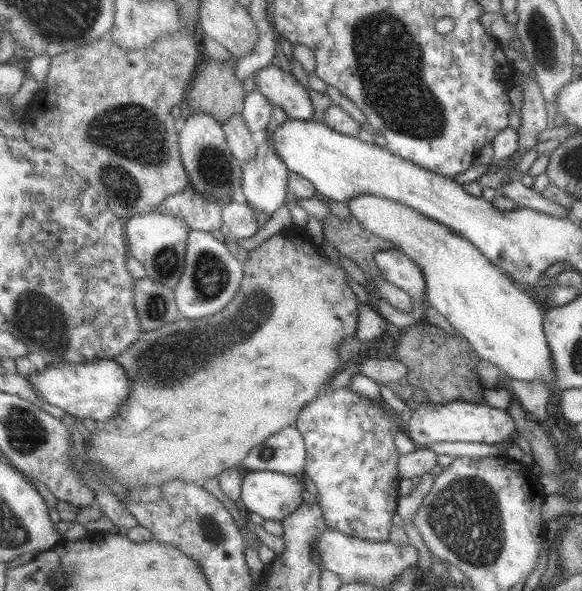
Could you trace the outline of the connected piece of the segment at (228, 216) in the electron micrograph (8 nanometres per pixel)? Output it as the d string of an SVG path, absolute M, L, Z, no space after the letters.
M232 200L223 205L223 221L230 230L230 237L245 239L253 237L259 231L259 223L255 217L256 210L246 203Z

